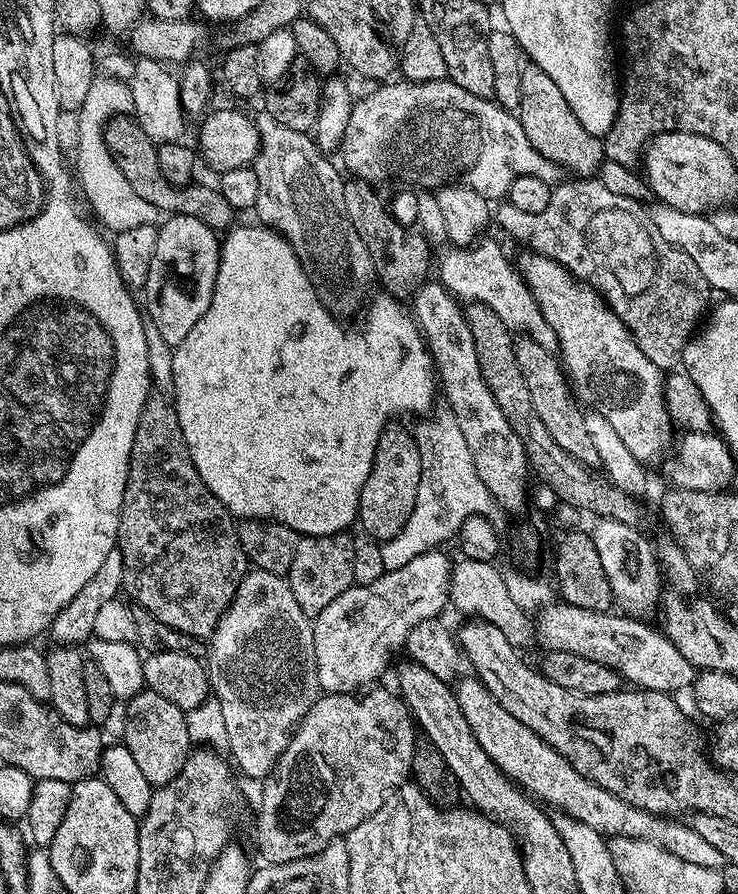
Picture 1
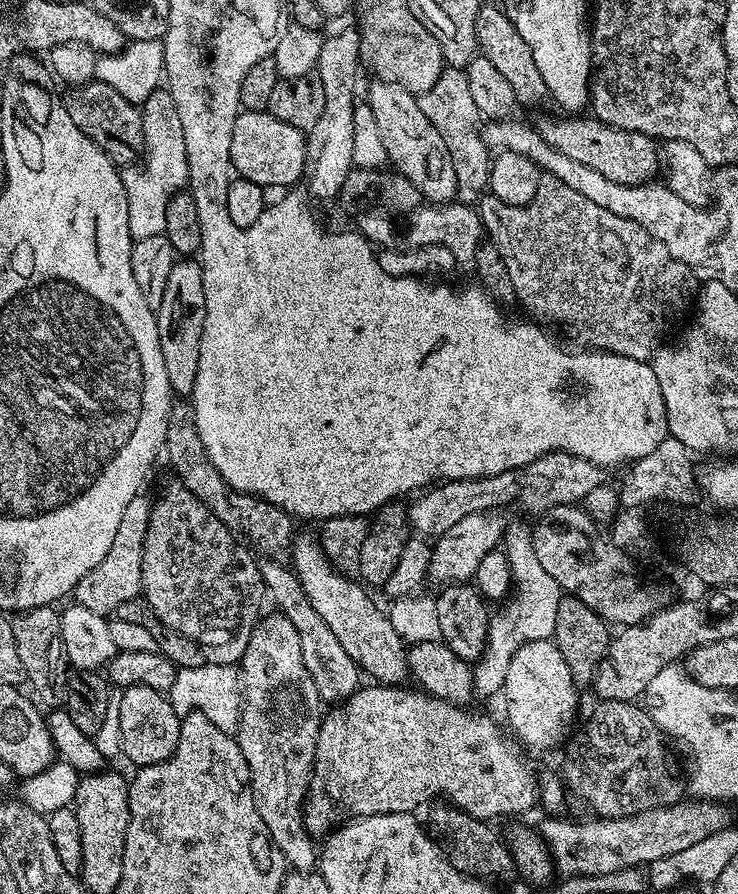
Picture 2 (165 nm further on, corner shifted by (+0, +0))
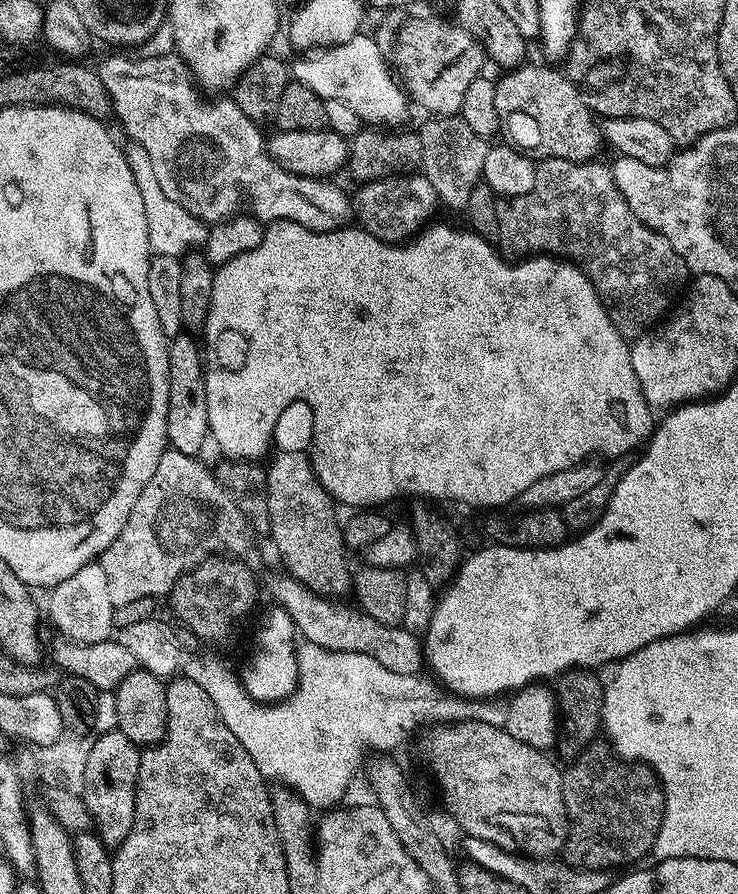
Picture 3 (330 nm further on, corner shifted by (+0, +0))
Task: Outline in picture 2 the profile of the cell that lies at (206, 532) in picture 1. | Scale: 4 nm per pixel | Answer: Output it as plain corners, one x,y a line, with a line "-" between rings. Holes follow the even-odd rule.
171,482
154,500
148,513
142,546
142,598
158,614
170,630
186,634
204,649
204,659
210,664
239,665
250,640
252,627
261,615
260,603
266,600
266,589
260,577
257,557
239,539
232,537
233,529
220,521
186,486

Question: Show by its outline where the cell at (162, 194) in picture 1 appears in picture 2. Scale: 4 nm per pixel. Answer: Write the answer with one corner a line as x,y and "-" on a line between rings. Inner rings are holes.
90,79
85,84
78,84
67,89
68,97
63,97
62,103
64,109
70,114
70,122
74,122
74,126
78,126
78,130
82,130
82,134
86,134
94,142
94,146
98,146
98,150
102,150
113,164
123,166
130,164
132,166
137,163
138,157
143,153
144,147
144,126
141,120
142,112
135,104
131,104
112,86
108,86
106,82
98,79

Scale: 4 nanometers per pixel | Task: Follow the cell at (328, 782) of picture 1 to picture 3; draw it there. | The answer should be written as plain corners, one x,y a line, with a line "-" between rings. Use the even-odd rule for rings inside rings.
477,720
429,727
419,740
420,748
444,791
444,808
456,819
465,837
485,839
506,851
533,858
552,858
565,851
568,815
562,798
562,772
559,767
556,769
547,751
518,742
503,726
483,724

